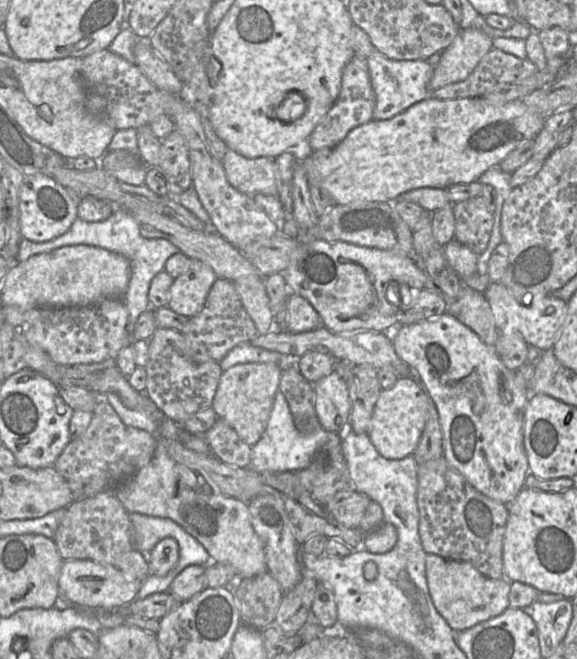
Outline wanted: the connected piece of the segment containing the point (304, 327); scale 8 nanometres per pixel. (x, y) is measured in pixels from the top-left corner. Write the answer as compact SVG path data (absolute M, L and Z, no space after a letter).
M298 294L287 299L286 329L292 333L314 330L322 325L321 318L308 300Z

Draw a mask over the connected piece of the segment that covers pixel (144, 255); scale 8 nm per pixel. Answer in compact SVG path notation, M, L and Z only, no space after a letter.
M114 208L112 214L103 221L86 222L80 218L76 218L67 232L46 242L31 242L22 238L14 262L24 262L34 255L50 252L64 246L79 244L106 249L124 256L129 261L131 275L123 300L129 314L127 330L132 334L138 317L151 308L148 293L152 279L164 270L167 259L178 253L179 249L166 239L148 239L142 237L138 224L131 213L121 208Z

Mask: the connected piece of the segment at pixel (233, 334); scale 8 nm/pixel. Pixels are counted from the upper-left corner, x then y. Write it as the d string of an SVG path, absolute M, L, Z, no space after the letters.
M223 278L214 281L203 309L189 318L181 333L186 343L187 357L197 364L208 361L220 362L232 348L250 342L259 335L234 284Z

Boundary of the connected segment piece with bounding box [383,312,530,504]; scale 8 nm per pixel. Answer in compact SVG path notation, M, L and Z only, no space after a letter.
M450 312L383 333L392 341L397 355L424 382L426 392L436 405L444 435L443 456L447 462L476 490L510 504L526 487L525 479L530 472L524 446L525 411L530 398L528 383L518 371L505 366L494 346L484 343L475 331Z

